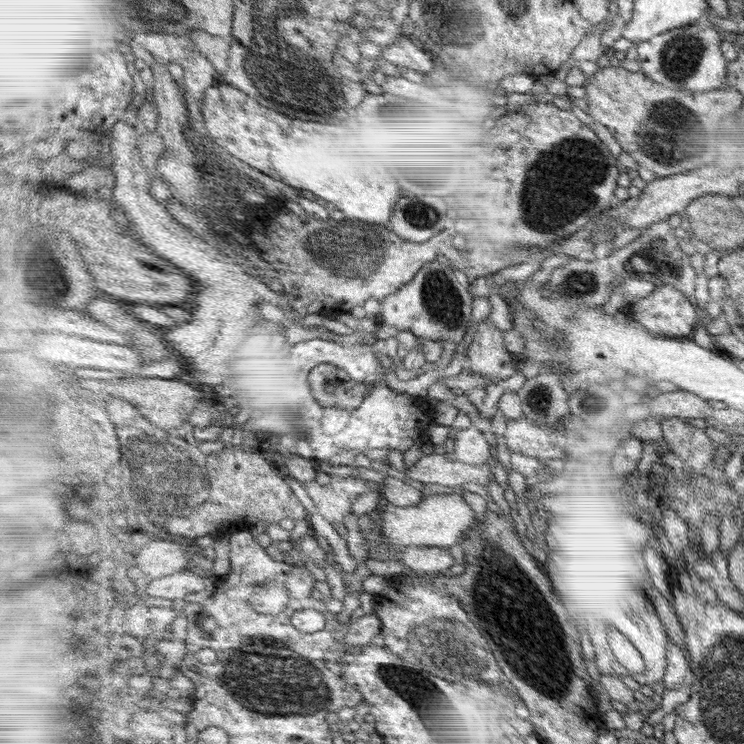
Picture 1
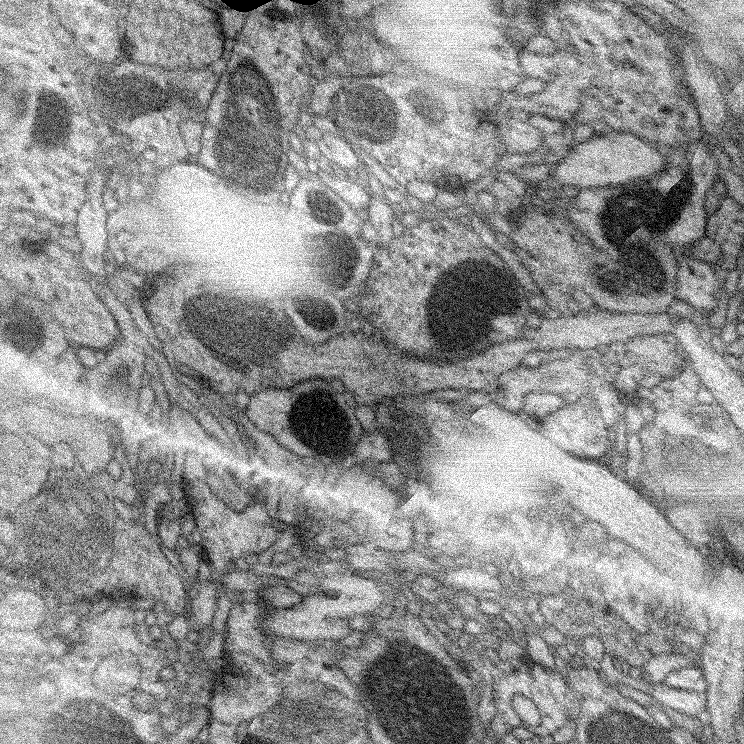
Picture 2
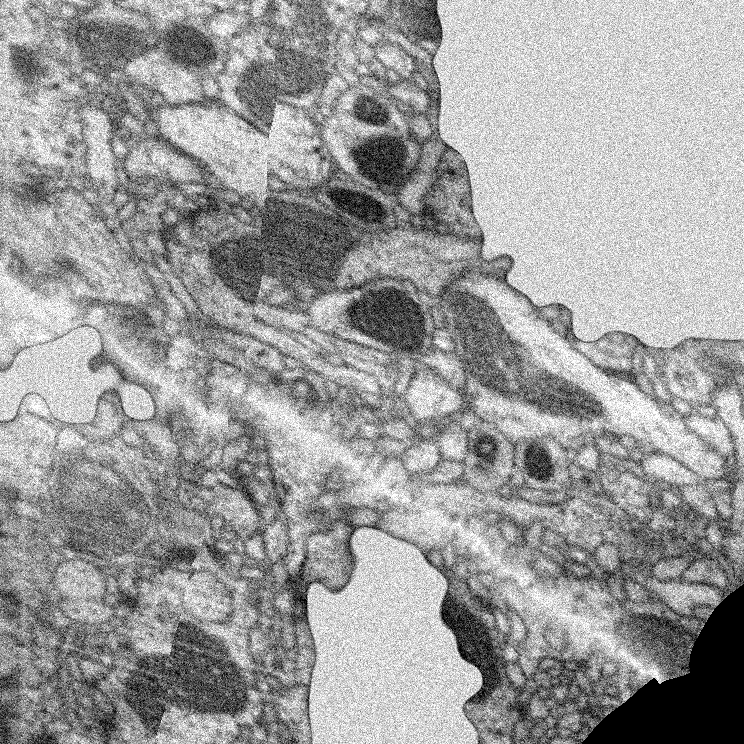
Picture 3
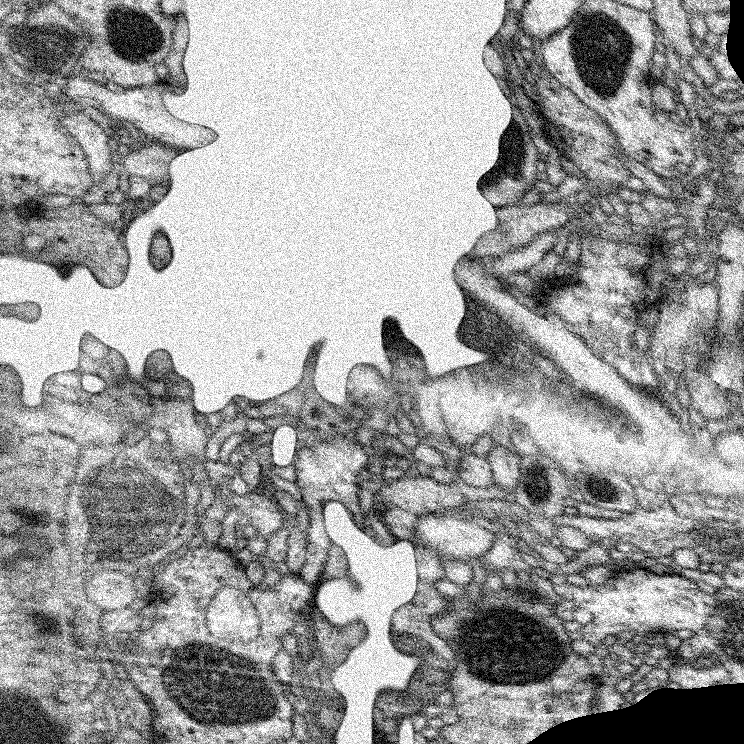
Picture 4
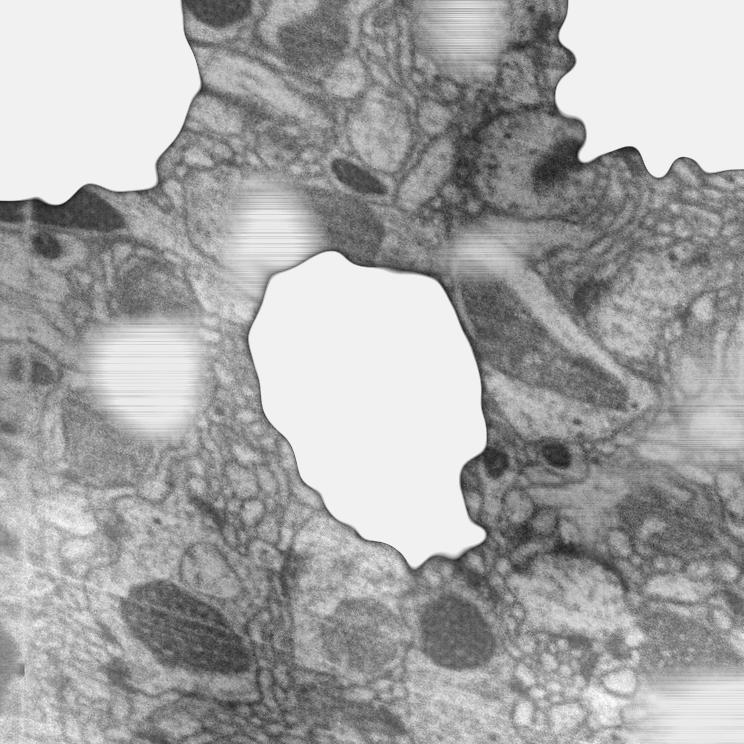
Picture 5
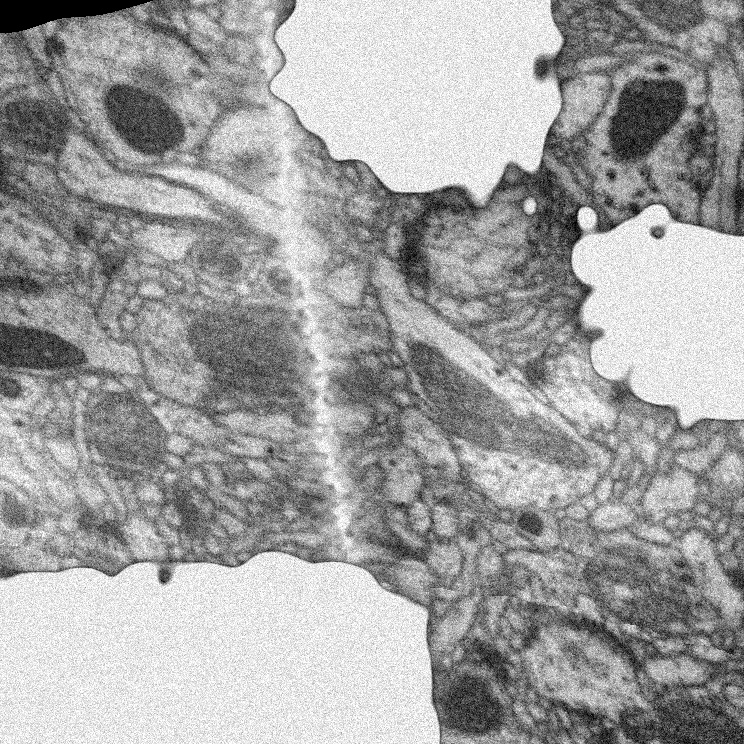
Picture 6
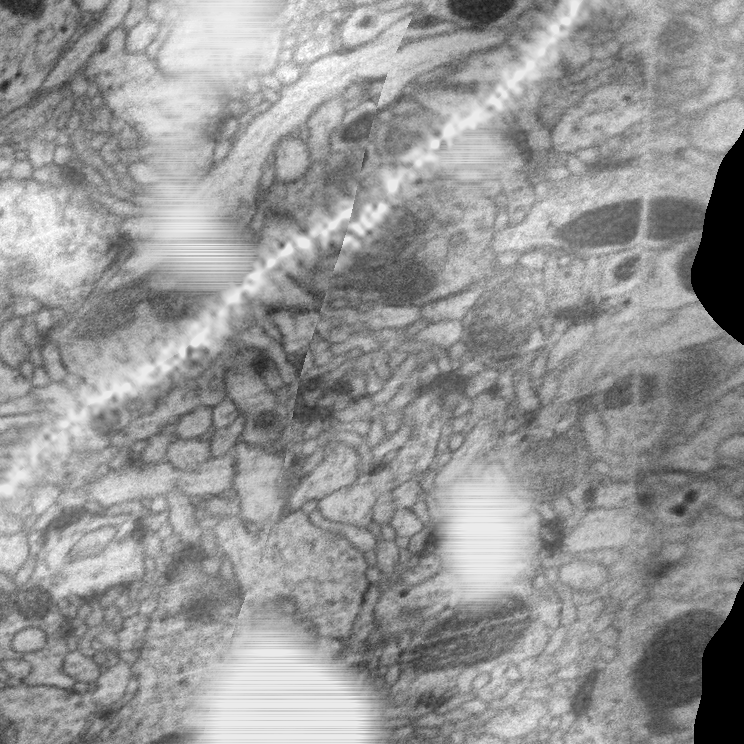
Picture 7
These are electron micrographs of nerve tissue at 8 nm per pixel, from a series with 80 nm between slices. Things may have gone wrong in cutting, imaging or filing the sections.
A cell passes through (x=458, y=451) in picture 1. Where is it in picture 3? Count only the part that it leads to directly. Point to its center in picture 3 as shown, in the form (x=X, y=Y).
(x=424, y=457)

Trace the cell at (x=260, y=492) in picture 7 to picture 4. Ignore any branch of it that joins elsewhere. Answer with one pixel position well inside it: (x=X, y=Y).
(x=427, y=566)

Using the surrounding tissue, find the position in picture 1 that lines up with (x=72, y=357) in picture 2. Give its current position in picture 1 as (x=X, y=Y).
(x=115, y=313)

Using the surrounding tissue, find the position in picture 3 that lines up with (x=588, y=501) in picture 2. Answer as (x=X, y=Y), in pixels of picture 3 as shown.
(x=617, y=416)

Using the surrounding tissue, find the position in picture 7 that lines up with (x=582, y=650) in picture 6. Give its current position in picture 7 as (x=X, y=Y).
(x=91, y=535)

